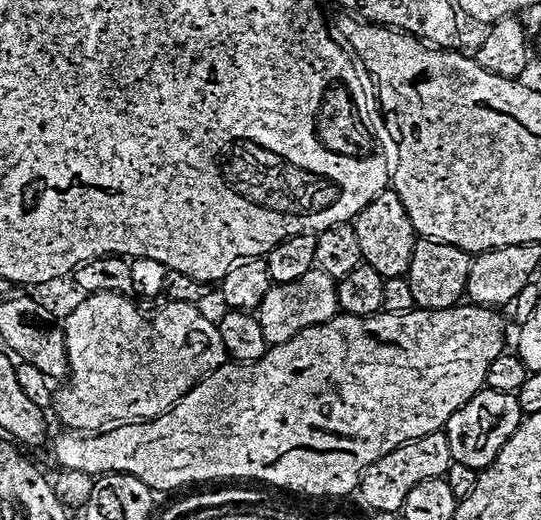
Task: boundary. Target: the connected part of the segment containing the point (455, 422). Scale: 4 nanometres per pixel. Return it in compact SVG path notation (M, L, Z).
M482 388L445 421L443 429L447 436L447 444L451 444L453 461L467 464L467 468L478 472L484 470L491 464L491 460L495 460L499 448L507 444L515 428L519 428L522 417L521 405L516 394Z

